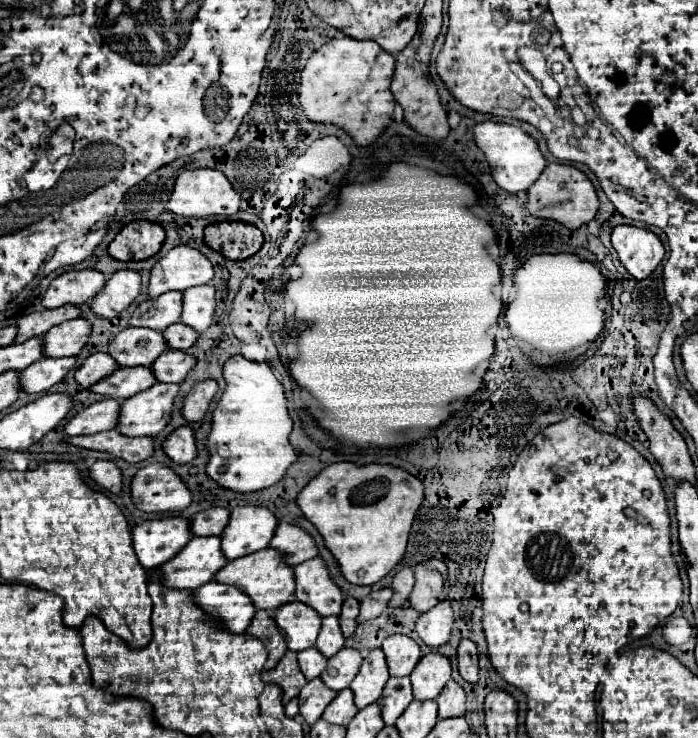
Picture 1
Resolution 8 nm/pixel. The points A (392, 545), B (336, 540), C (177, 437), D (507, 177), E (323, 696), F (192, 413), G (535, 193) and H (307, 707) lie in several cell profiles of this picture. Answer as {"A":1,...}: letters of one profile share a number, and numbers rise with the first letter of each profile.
{"A":1,"B":1,"C":2,"D":3,"E":4,"F":5,"G":6,"H":4}

